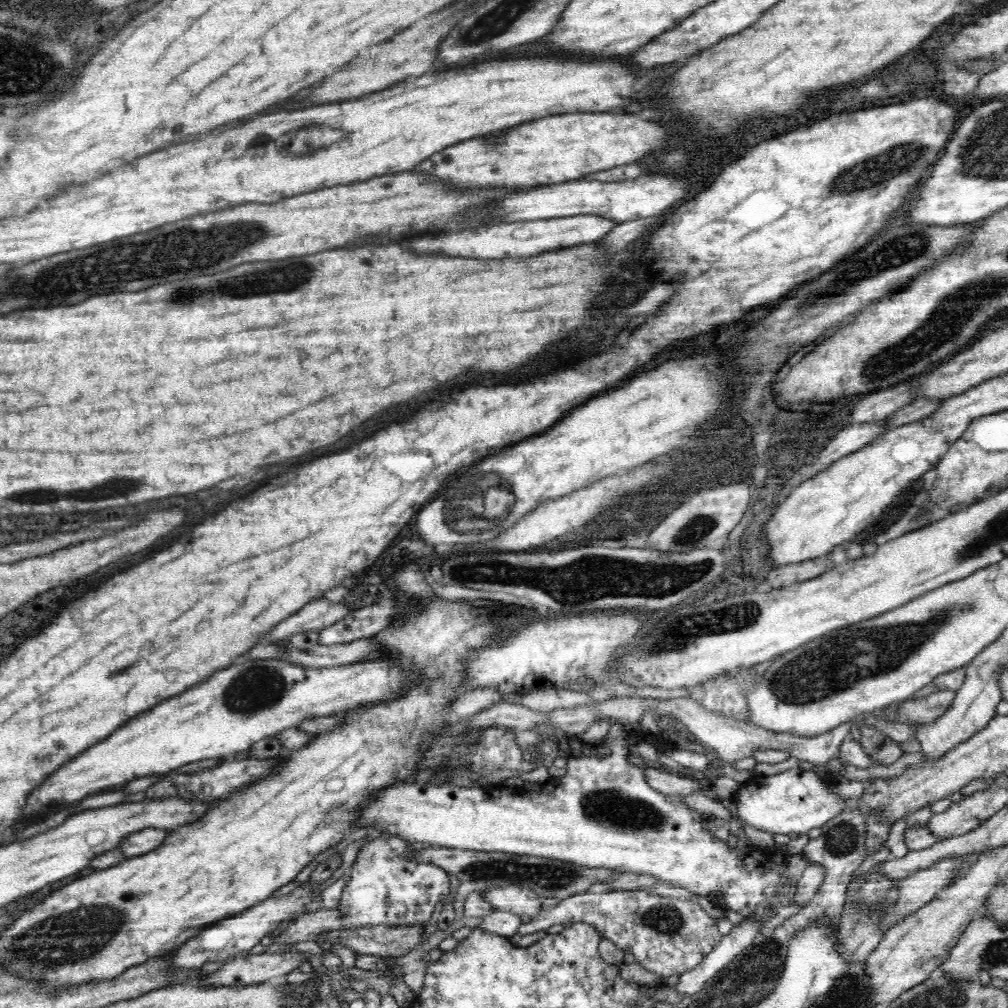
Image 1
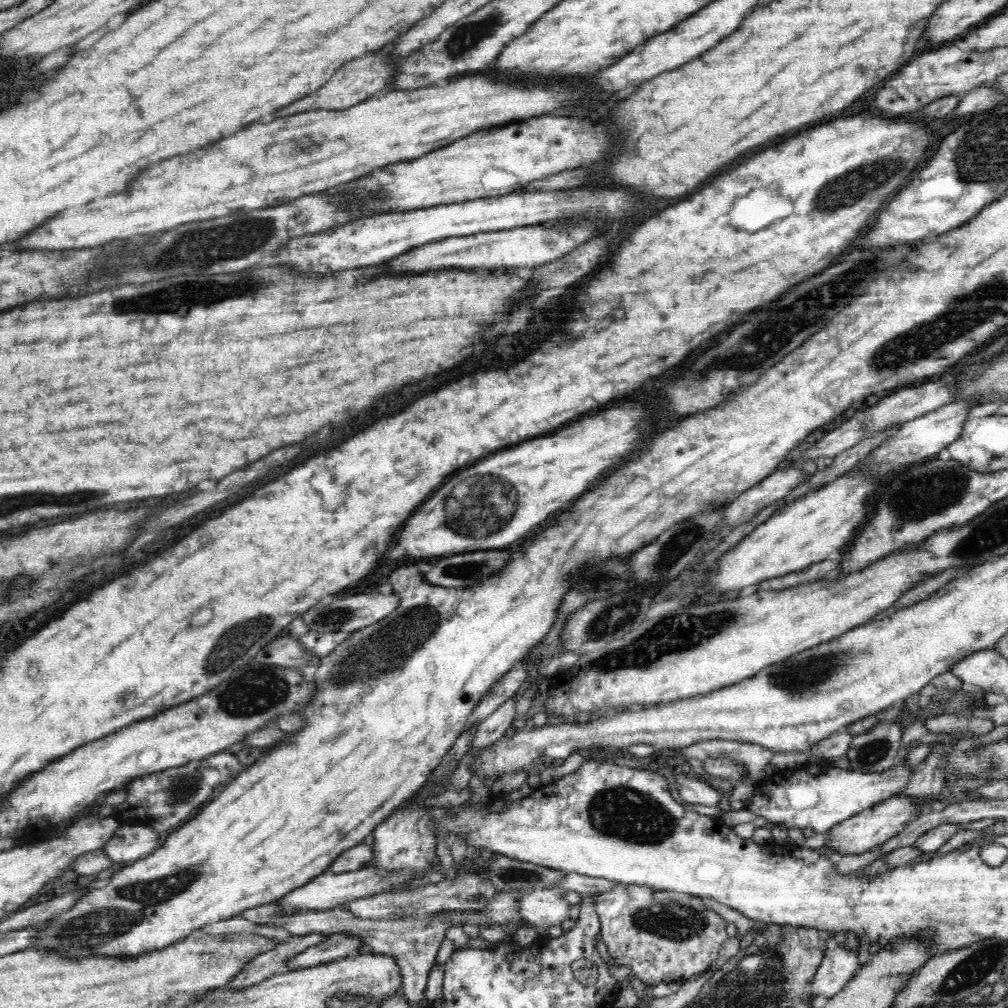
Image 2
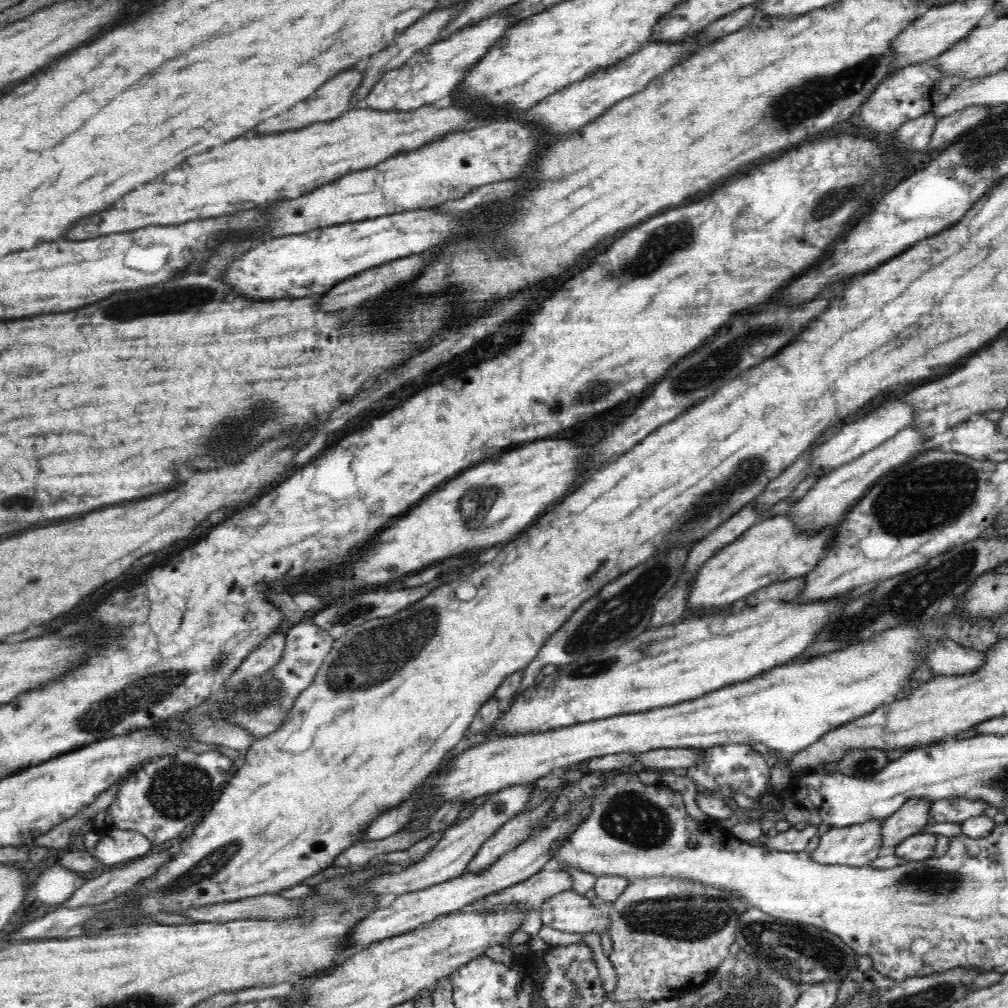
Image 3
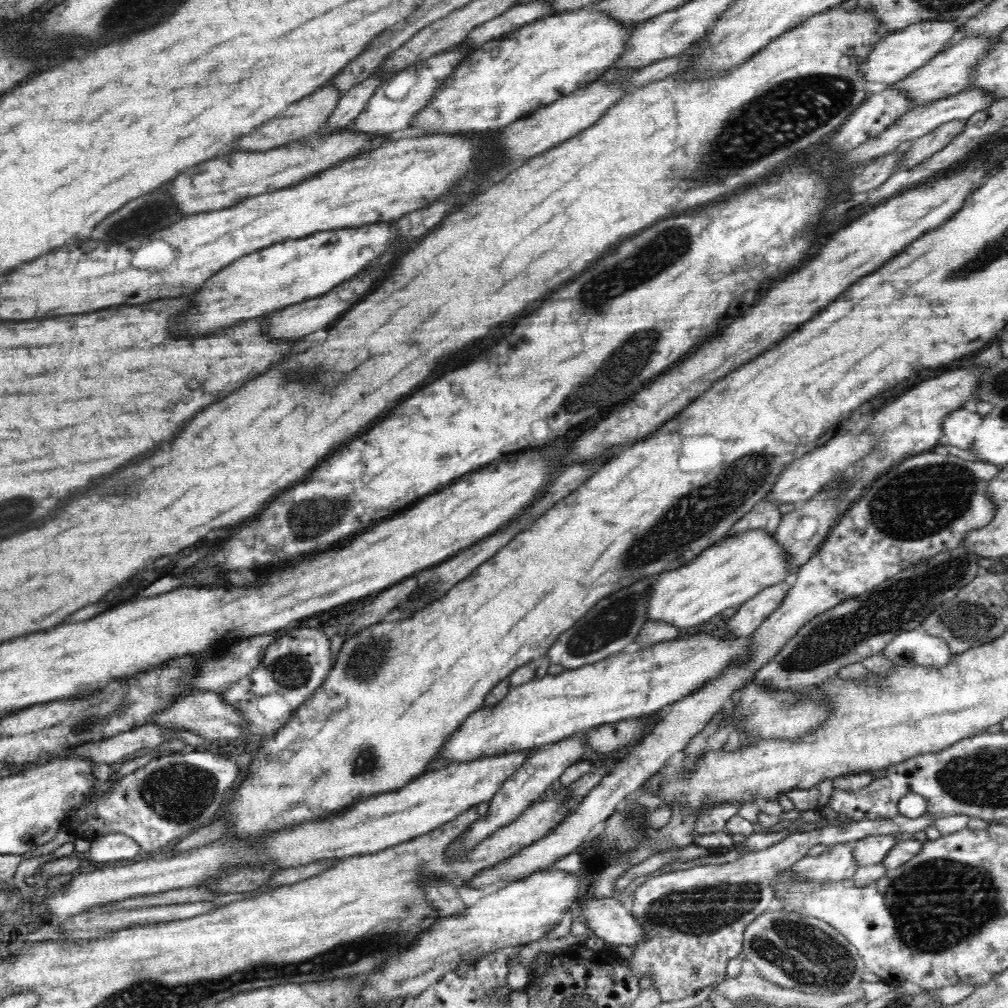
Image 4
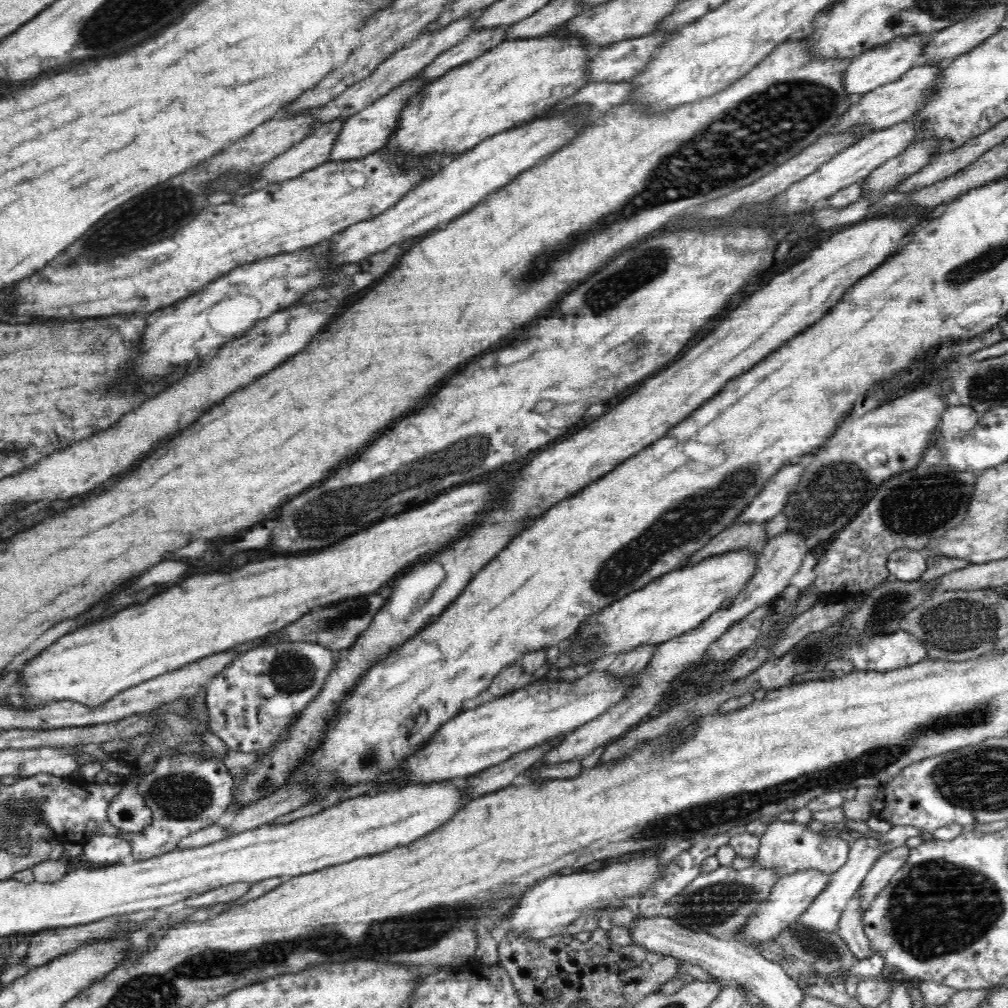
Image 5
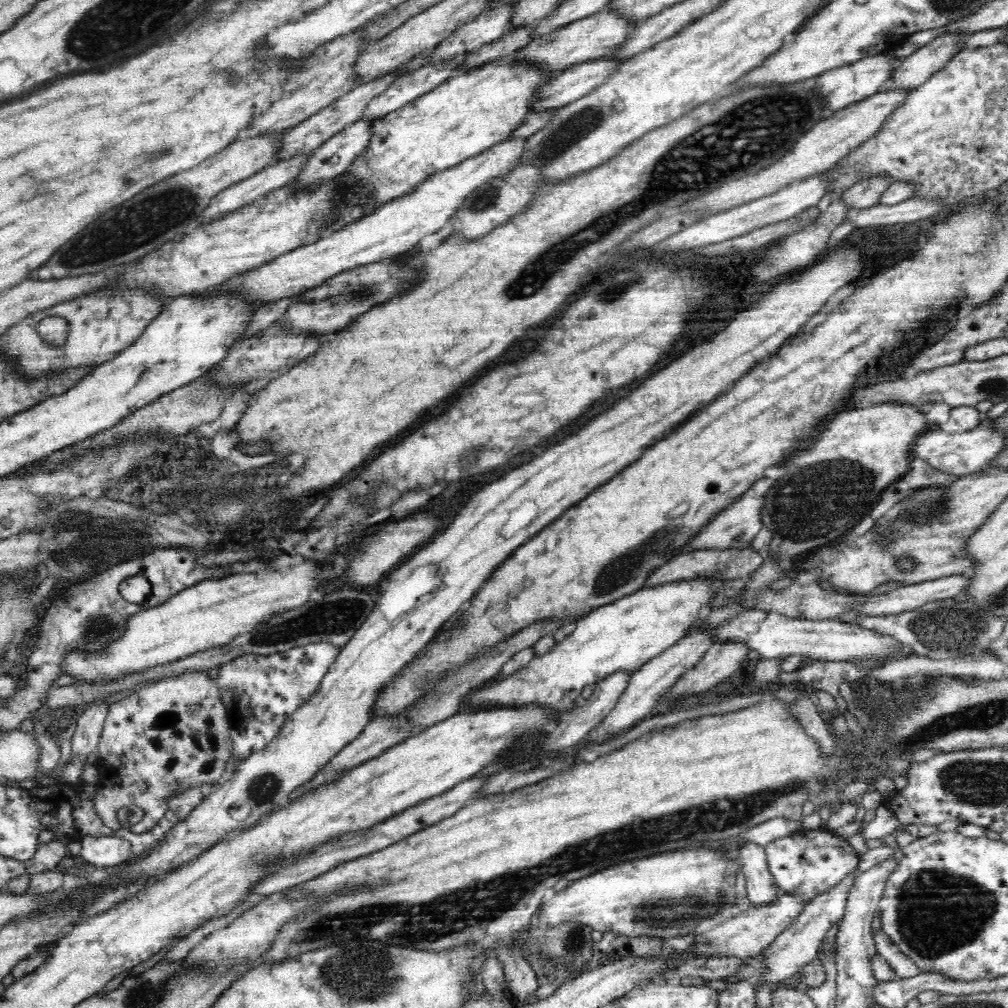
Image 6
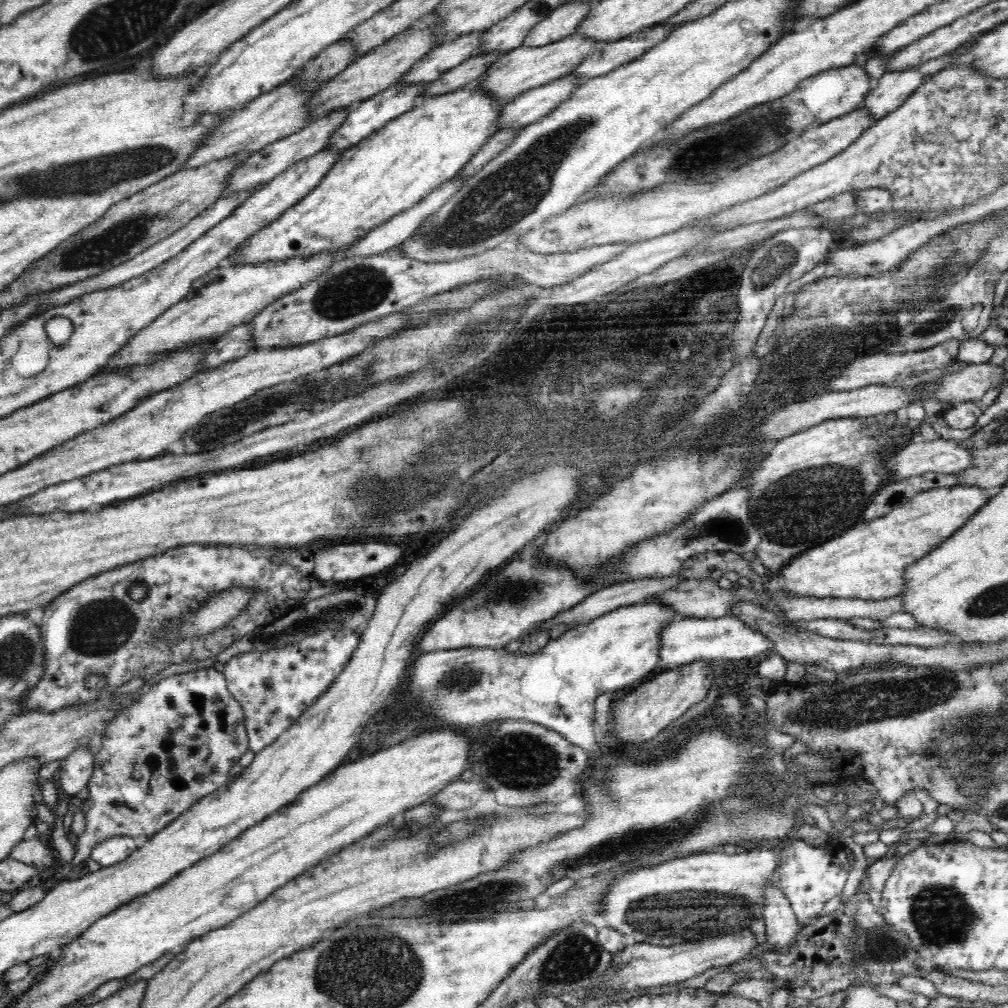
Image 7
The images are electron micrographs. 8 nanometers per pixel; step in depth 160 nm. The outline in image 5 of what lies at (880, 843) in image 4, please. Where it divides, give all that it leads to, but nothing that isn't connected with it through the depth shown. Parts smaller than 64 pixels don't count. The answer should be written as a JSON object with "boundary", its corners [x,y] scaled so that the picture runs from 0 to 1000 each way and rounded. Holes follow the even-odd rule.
{"boundary":[[[867,829],[855,830],[853,833],[846,835],[843,841],[841,855],[837,856],[837,859],[824,869],[823,876],[818,880],[817,885],[808,891],[806,898],[793,910],[792,917],[796,918],[796,920],[804,920],[804,922],[810,922],[812,924],[829,924],[835,905],[847,885],[854,881],[866,857],[874,849],[874,844],[873,835],[872,833],[868,833]]]}

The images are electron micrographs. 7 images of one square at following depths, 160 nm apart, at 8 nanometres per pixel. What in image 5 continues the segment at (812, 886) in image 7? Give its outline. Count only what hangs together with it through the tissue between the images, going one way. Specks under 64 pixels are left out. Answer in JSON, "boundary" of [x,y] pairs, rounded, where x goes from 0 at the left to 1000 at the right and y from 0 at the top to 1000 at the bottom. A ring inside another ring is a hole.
{"boundary":[[[786,814],[786,821],[780,821],[780,829],[772,829],[772,831],[782,831],[782,833],[798,833],[798,835],[756,835],[758,827],[754,830],[754,841],[750,847],[750,857],[757,861],[769,861],[773,871],[784,869],[788,865],[798,865],[798,863],[812,863],[818,867],[831,865],[837,856],[841,855],[843,847],[843,837],[833,830],[817,830],[812,826],[802,822],[796,829],[796,817]]]}

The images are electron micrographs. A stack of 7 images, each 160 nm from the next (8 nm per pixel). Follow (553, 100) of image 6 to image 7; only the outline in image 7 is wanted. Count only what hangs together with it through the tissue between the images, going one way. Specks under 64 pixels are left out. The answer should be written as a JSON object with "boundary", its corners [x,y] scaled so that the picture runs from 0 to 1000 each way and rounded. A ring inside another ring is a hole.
{"boundary":[[[563,72],[538,85],[523,89],[510,99],[499,103],[496,128],[524,125],[546,113],[558,99],[573,87],[569,74]]]}

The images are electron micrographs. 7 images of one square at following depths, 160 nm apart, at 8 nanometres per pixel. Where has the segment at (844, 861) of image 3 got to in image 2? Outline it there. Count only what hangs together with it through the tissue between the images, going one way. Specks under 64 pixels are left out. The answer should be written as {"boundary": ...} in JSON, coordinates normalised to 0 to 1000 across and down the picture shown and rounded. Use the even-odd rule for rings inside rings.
{"boundary":[[[897,785],[883,789],[883,792],[874,794],[863,803],[850,809],[845,809],[841,813],[832,815],[819,826],[819,841],[826,845],[833,845],[834,850],[845,849],[865,844],[871,838],[877,838],[886,829],[893,827],[905,813],[922,804],[922,798],[917,802],[917,797],[899,789]]]}

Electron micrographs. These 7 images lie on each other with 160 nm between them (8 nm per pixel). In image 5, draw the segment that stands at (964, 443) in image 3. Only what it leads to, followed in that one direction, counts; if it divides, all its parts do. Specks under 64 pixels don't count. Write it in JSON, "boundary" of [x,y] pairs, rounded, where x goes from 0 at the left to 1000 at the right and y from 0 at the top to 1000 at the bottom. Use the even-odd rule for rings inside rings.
{"boundary":[[[940,403],[934,415],[936,435],[942,438],[959,433],[969,425],[971,414],[966,404]]]}

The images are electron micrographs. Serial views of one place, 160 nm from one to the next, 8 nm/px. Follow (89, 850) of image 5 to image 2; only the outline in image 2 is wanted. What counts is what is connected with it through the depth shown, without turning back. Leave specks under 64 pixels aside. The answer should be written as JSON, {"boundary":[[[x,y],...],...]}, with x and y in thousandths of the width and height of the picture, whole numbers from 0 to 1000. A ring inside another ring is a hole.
{"boundary":[[[121,817],[102,843],[113,856],[119,857],[143,852],[158,839],[158,827],[150,819]]]}

